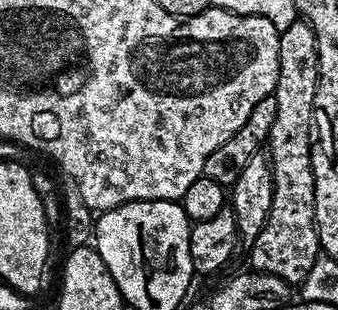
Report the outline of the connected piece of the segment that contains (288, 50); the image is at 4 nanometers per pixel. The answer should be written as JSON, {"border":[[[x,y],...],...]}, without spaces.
{"border":[[[304,20],[290,24],[280,31],[279,76],[273,89],[279,109],[275,112],[275,124],[267,143],[267,157],[273,164],[275,200],[271,200],[271,216],[263,232],[248,247],[248,264],[254,271],[270,273],[290,284],[304,282],[311,264],[319,257],[317,221],[315,220],[315,180],[313,179],[313,105],[319,76],[319,52],[316,34]]]}

